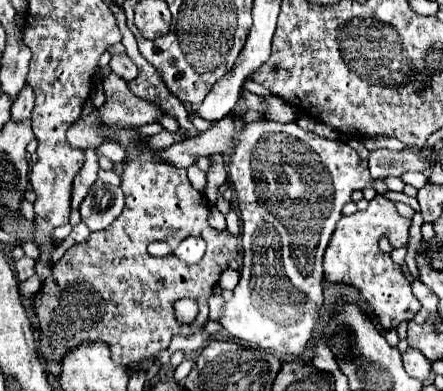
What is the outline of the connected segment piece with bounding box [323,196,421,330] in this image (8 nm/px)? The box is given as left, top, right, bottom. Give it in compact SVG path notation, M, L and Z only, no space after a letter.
M375 196L369 202L369 208L363 212L355 212L351 216L343 216L331 236L331 244L323 256L325 278L335 284L353 284L361 290L361 294L369 300L373 314L379 318L383 330L397 328L403 320L411 320L415 312L419 312L421 304L411 294L411 286L403 274L403 268L397 266L389 254L381 252L379 238L387 234L393 248L405 246L409 236L411 218L399 216L395 204L385 200L383 196Z

